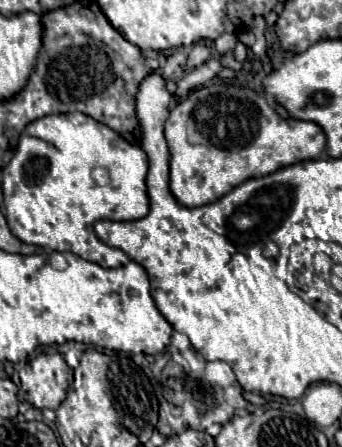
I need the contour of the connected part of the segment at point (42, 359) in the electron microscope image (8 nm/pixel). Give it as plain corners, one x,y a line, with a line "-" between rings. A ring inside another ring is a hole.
39,354
19,370
20,397
35,408
55,410
67,396
73,369
61,354

